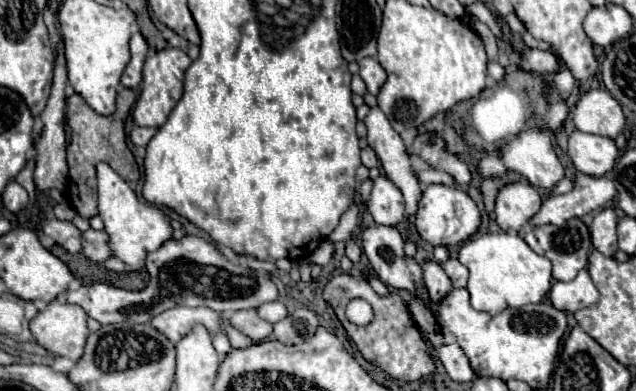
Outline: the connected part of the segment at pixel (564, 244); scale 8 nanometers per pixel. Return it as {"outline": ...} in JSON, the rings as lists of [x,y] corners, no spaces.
{"outline":[[[572,218],[568,220],[562,228],[554,226],[554,224],[546,224],[546,226],[532,226],[526,230],[524,234],[524,240],[526,244],[546,256],[550,262],[552,262],[552,276],[556,280],[570,280],[574,278],[574,274],[578,274],[578,270],[586,268],[588,264],[588,254],[590,254],[590,248],[592,248],[592,242],[590,242],[590,232],[588,232],[588,226],[580,220],[580,218]]]}

